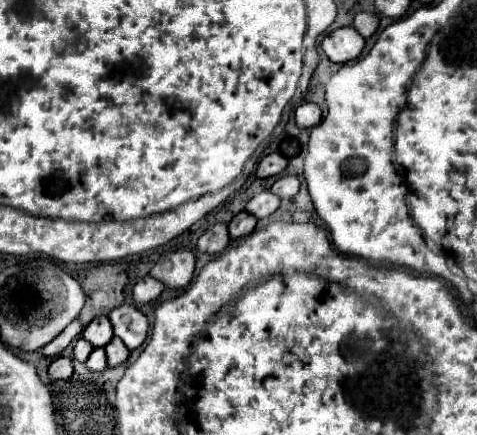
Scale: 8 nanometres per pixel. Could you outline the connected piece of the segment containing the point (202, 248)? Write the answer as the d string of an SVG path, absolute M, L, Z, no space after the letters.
M218 223L214 227L210 227L198 241L198 251L200 253L210 253L210 255L218 255L222 253L230 243L228 237L228 229L224 223Z

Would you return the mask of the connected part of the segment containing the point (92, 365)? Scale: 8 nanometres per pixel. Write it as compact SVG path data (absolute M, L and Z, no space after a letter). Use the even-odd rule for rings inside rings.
M100 347L100 349L94 349L94 351L90 353L90 357L88 357L88 361L86 361L86 367L88 367L90 371L104 371L104 369L106 369L106 353L104 353L102 347Z

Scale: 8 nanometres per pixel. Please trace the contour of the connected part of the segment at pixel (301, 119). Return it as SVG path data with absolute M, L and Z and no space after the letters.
M302 103L296 107L296 125L298 127L316 127L322 119L322 111L316 103Z

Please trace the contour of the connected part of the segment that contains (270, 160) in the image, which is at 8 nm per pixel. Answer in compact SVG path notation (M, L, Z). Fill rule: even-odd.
M270 153L258 163L256 175L262 179L272 177L272 175L280 175L286 169L286 165L288 165L288 159L282 153Z

